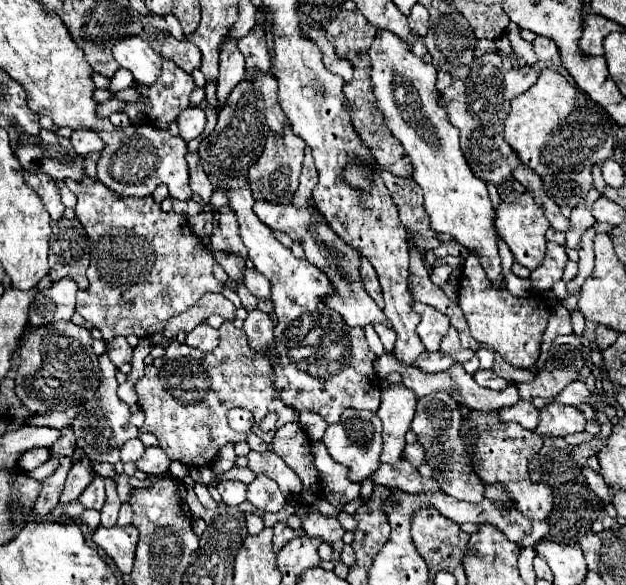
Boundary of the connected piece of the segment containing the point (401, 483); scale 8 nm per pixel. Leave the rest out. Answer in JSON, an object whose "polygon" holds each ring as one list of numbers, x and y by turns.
{"polygon":[[404,457,394,465,394,467,378,467,370,479,376,485,384,485,384,487,394,487,394,489,402,489,406,493,424,493,424,495,434,495,440,493,440,487,434,479,424,479,416,467,412,467,410,461,406,461]]}

